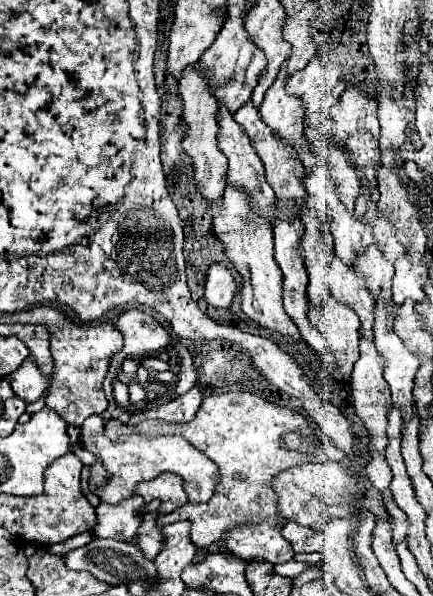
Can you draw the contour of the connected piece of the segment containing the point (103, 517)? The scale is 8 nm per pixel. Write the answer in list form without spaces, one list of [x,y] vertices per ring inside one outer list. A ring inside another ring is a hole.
[[[142,496],[124,500],[122,504],[100,502],[96,506],[96,526],[92,534],[96,538],[114,538],[128,542],[140,526],[140,506],[144,504]]]

